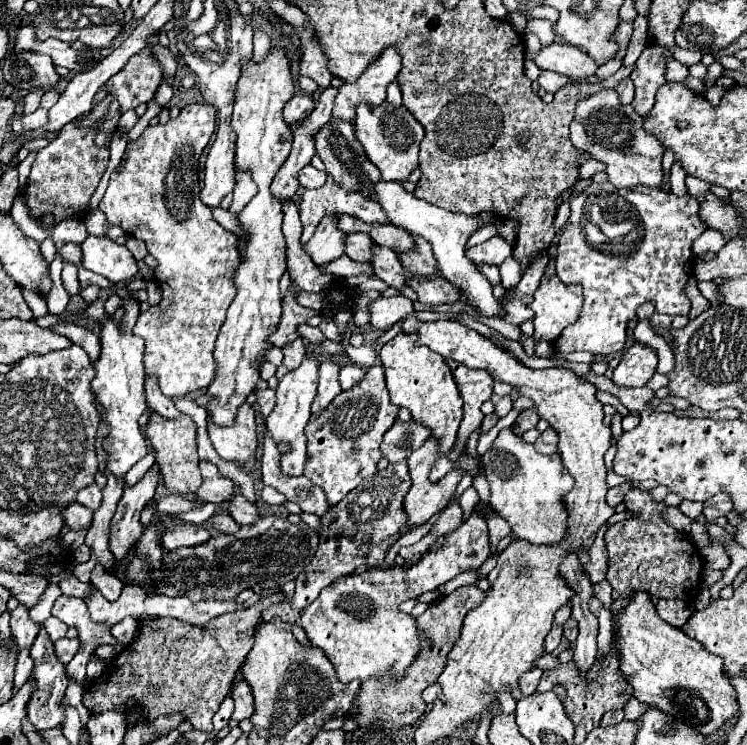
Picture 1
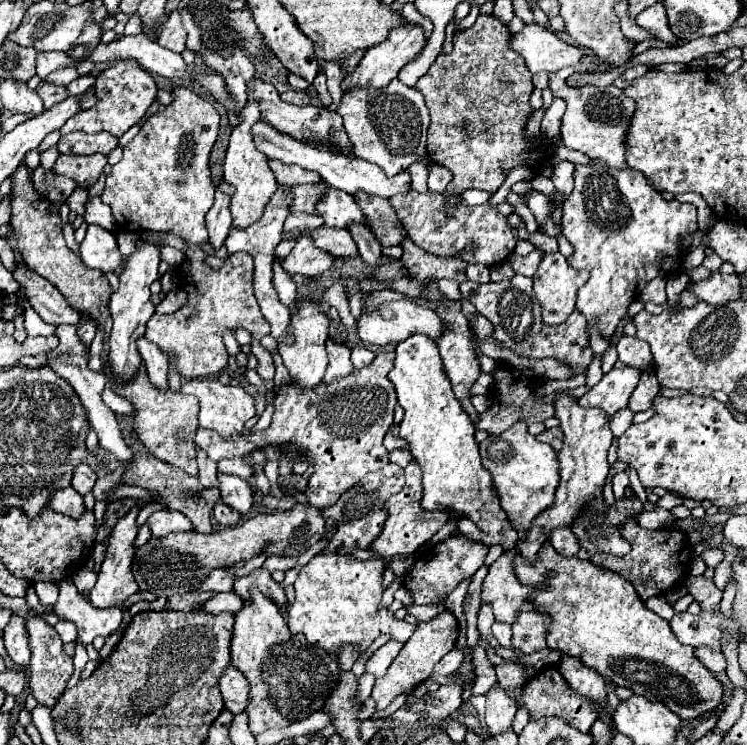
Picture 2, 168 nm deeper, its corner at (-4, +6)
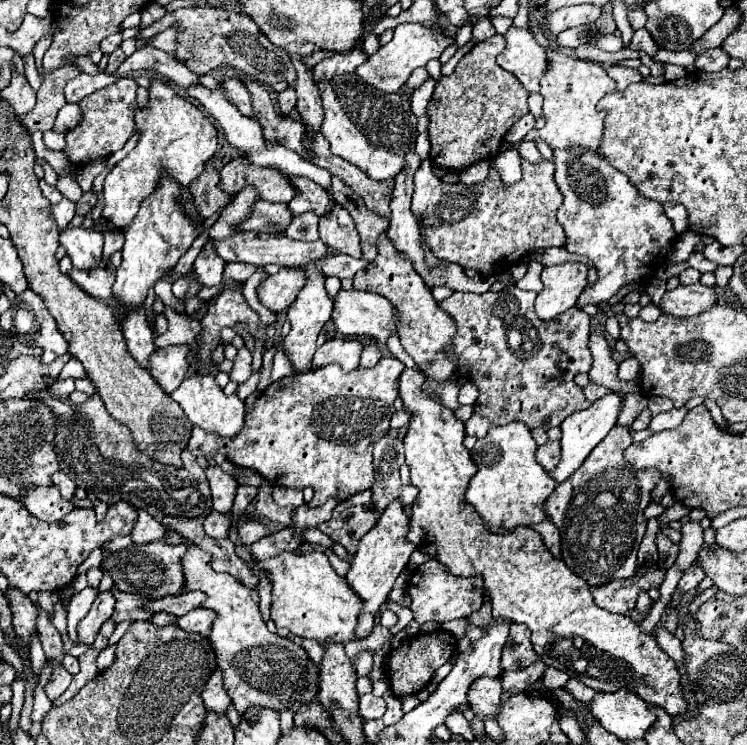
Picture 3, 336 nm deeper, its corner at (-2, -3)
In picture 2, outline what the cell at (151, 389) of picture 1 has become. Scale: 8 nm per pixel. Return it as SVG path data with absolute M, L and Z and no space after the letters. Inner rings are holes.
M146 339L138 341L138 351L144 359L150 383L162 393L168 391L168 359L166 359L166 355L154 343L148 343Z

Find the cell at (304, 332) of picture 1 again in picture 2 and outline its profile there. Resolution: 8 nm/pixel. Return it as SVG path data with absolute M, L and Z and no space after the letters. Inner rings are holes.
M278 258L273 262L273 285L282 304L288 305L291 308L295 303L297 286L283 270L281 259Z

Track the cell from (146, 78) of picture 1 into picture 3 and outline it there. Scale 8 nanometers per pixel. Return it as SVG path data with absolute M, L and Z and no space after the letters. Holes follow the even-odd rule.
M120 78L114 84L78 102L82 120L76 128L66 132L66 148L64 148L64 154L68 156L72 166L80 168L96 158L106 158L126 144L126 140L134 134L134 114L138 108L136 88L138 86L132 78Z

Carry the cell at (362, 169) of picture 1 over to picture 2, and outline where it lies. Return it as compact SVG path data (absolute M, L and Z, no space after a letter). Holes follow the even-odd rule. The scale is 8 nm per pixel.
M252 79L248 83L248 101L256 101L260 103L260 113L262 117L278 131L298 139L298 141L304 141L304 143L310 143L310 145L316 145L316 147L326 147L330 149L332 153L342 153L342 147L346 147L346 155L352 155L352 147L350 147L350 139L346 135L346 129L342 127L342 115L334 113L334 111L328 111L326 107L314 107L314 105L308 105L308 107L298 107L298 105L290 105L290 103L284 103L278 95L278 91L270 85L270 83L264 83L260 79Z

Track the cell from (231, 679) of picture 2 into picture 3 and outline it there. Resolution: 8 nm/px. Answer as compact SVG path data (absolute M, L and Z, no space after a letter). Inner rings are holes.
M214 670L212 676L208 678L204 690L202 690L202 700L204 700L204 706L208 710L214 710L214 712L220 712L224 714L226 708L232 704L230 696L226 694L224 690L224 684L222 684L222 672L220 670Z

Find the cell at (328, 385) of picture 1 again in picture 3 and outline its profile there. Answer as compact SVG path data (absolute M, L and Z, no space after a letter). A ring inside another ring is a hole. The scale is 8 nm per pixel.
M332 338L316 350L312 362L314 362L314 368L322 368L326 364L338 362L344 368L344 372L350 372L358 368L362 350L364 350L364 344L358 342L356 338Z

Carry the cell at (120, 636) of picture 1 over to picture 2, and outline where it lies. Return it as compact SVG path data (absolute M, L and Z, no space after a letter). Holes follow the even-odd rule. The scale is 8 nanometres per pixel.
M134 505L124 517L118 519L118 523L114 525L110 539L108 539L108 549L106 549L106 559L102 563L102 569L98 573L98 581L94 585L94 589L90 591L90 603L94 607L114 607L124 603L130 595L134 595L138 591L138 585L134 583L134 575L132 575L132 559L134 559L134 539L138 535L138 523L136 517L140 513L140 507Z

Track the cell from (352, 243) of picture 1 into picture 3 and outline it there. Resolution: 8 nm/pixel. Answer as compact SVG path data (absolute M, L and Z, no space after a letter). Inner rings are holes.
M236 232L236 236L228 236L228 240L214 240L214 250L224 262L248 262L254 266L278 264L278 266L306 266L308 262L318 262L326 256L328 246L322 240L302 242L286 236L272 236L260 232Z

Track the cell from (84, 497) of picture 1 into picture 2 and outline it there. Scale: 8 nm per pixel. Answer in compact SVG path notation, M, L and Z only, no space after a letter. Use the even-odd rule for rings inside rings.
M78 465L78 467L74 469L72 487L74 487L82 497L92 491L94 483L96 483L96 471L94 471L94 469L90 469L88 465Z

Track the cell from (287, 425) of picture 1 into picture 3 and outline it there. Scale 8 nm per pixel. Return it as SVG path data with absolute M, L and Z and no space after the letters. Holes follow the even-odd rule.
M306 264L302 270L306 272L304 274L306 284L302 286L296 302L288 308L288 320L292 324L292 330L284 338L284 352L290 354L290 360L292 360L292 366L296 372L304 372L304 370L312 368L312 356L316 352L316 338L332 314L332 298L328 296L326 288L324 288L324 280L326 280L324 274L318 272L316 264Z

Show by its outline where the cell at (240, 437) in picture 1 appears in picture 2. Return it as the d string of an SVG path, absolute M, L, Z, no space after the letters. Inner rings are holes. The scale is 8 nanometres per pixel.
M192 379L182 385L182 393L186 395L196 395L200 401L200 427L204 429L214 429L220 433L222 439L230 439L234 435L242 435L244 423L256 415L254 399L242 389L242 387L232 387L232 385L222 385L216 379Z

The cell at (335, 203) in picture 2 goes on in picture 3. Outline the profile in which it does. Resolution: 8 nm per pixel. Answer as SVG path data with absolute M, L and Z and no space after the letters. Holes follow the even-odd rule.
M288 176L288 180L296 188L296 196L292 198L292 202L288 202L288 210L294 216L308 210L312 210L316 216L324 216L330 212L332 198L324 188L302 176Z

